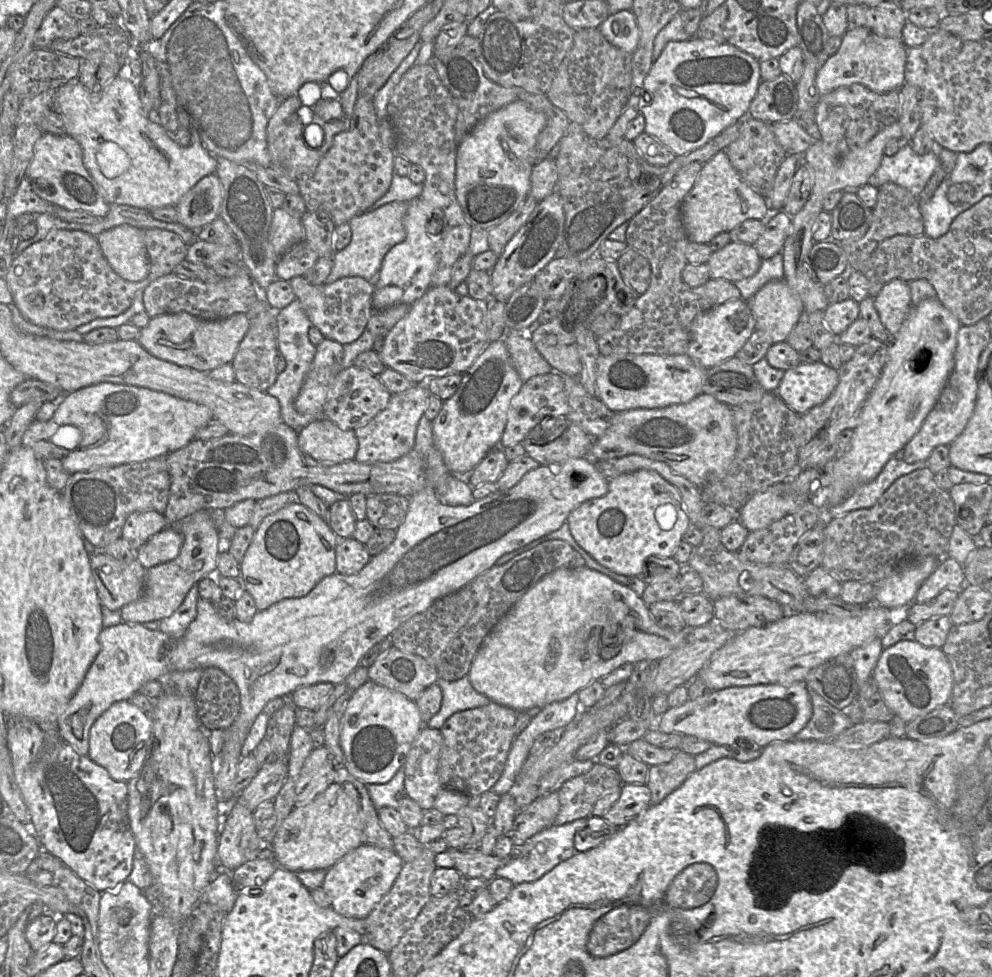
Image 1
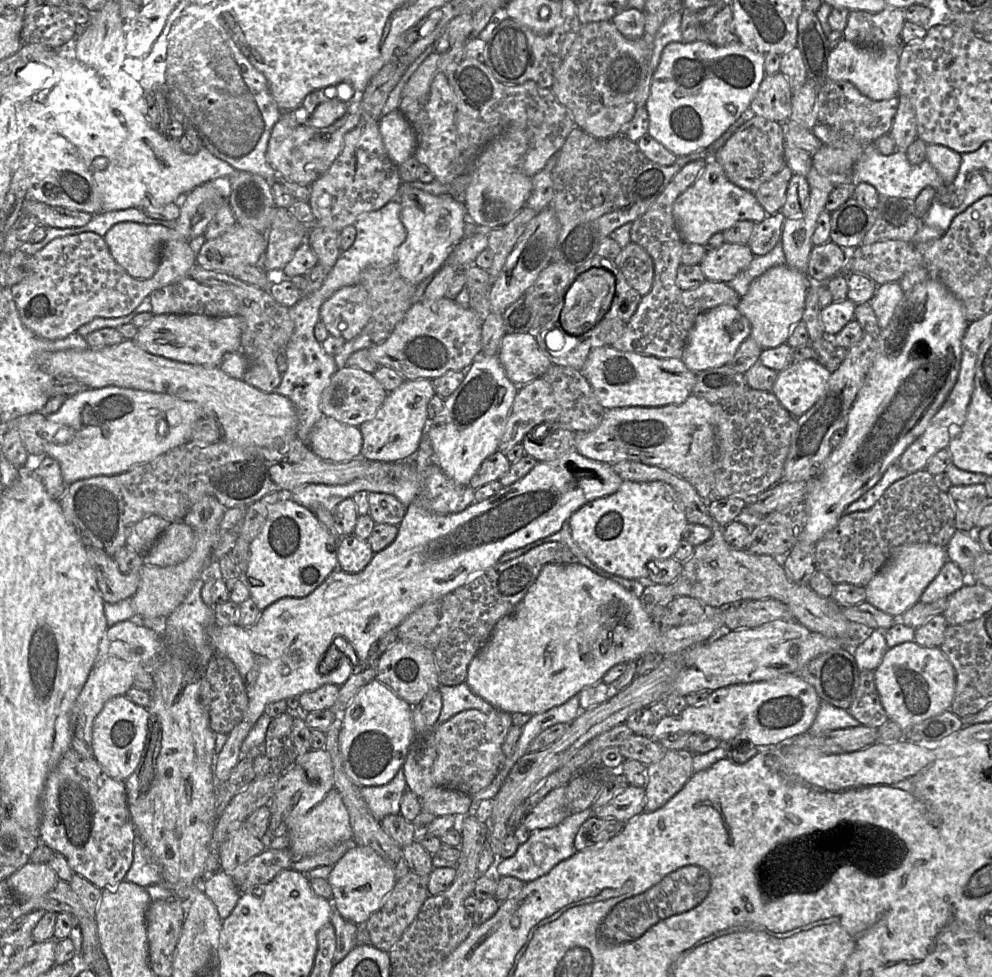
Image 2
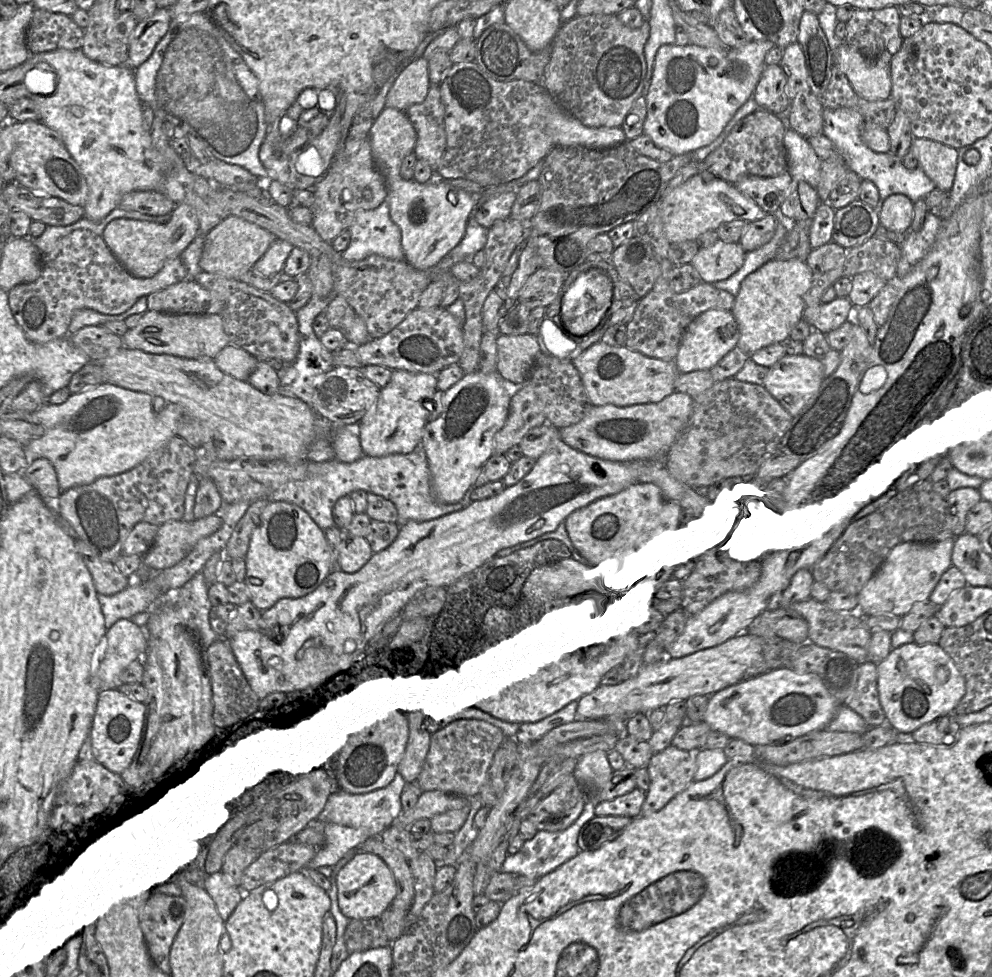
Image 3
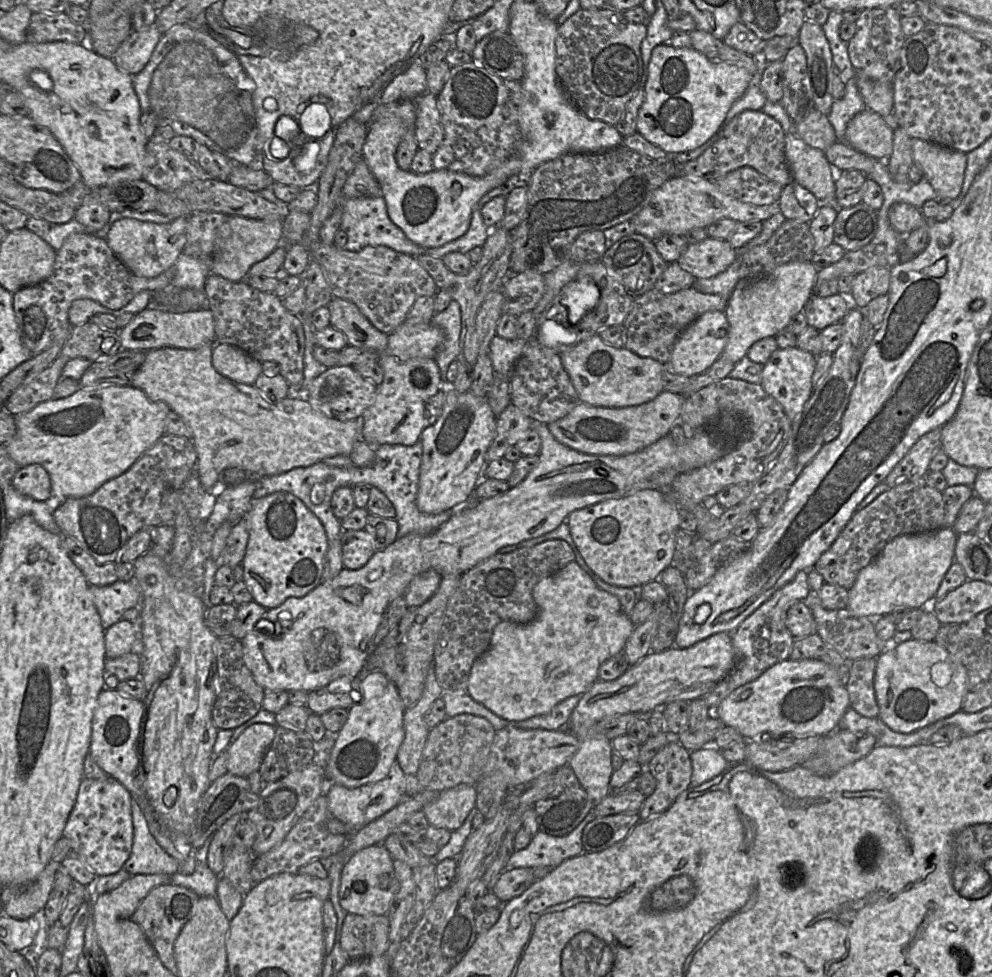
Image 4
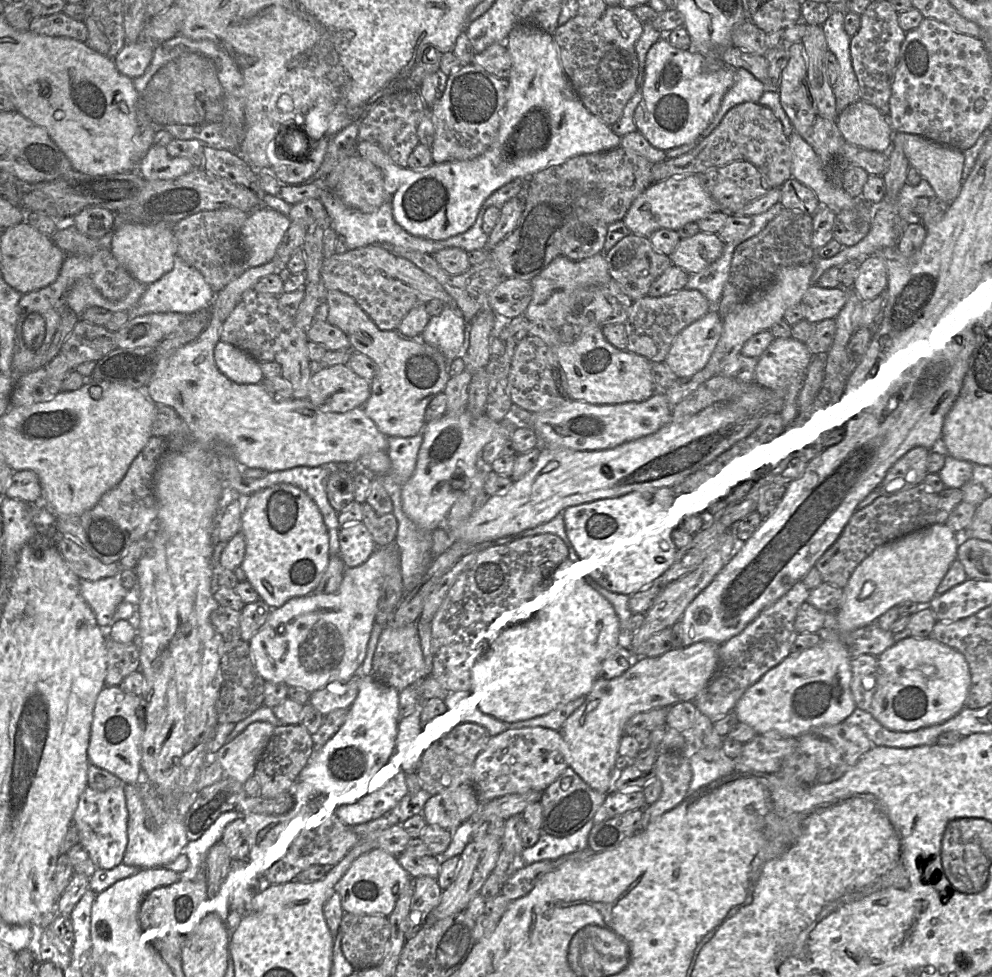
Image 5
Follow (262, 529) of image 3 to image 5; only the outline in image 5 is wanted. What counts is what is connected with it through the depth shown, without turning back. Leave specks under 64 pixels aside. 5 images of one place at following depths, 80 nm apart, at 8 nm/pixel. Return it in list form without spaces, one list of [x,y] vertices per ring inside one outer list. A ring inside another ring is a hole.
[[[281,483],[244,497],[238,533],[243,538],[240,568],[261,599],[270,609],[282,606],[291,598],[314,592],[328,565],[329,537],[321,513],[314,501],[295,485]]]

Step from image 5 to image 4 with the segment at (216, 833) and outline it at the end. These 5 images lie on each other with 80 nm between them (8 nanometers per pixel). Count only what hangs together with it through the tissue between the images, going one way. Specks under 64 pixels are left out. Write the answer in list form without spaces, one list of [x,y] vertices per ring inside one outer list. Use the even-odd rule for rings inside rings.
[[[209,837],[203,846],[195,851],[195,871],[191,875],[179,872],[171,875],[171,884],[186,887],[200,897],[216,897],[219,876],[213,873],[207,863],[207,855],[212,837]]]

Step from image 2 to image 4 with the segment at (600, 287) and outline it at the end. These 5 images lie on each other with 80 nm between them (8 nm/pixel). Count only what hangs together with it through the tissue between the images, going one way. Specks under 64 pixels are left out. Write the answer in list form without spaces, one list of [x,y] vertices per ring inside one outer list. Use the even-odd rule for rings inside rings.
[[[576,276],[576,278],[568,283],[560,292],[560,302],[567,308],[568,321],[572,325],[577,325],[581,319],[588,312],[595,309],[600,301],[600,285],[596,285],[596,282],[590,278],[590,276]]]

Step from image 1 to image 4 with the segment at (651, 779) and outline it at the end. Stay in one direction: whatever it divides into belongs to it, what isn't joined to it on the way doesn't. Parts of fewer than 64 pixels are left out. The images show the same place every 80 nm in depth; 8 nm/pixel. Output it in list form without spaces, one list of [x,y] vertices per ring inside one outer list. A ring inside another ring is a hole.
[[[672,739],[656,753],[645,768],[656,779],[656,788],[645,798],[638,812],[641,821],[667,810],[689,788],[692,776],[690,751]]]

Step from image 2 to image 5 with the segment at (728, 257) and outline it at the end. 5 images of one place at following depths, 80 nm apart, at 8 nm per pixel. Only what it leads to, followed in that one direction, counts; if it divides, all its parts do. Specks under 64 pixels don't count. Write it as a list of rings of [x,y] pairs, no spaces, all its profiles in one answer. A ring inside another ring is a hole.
[[[698,232],[690,238],[681,239],[669,258],[673,265],[691,275],[715,262],[722,255],[724,247],[718,235]]]

